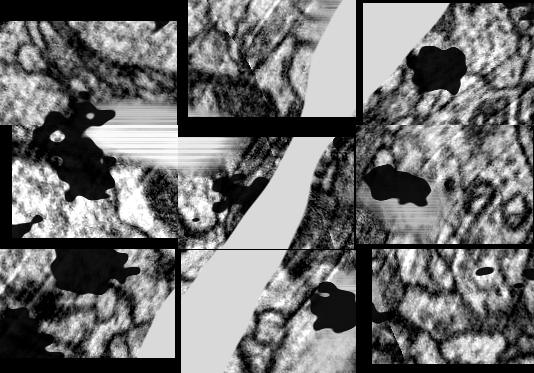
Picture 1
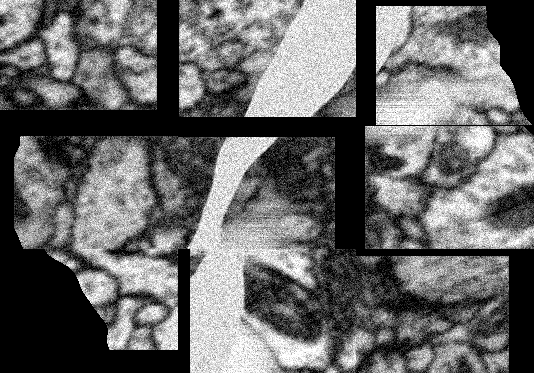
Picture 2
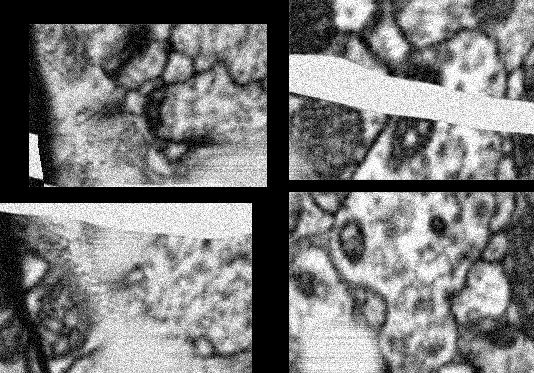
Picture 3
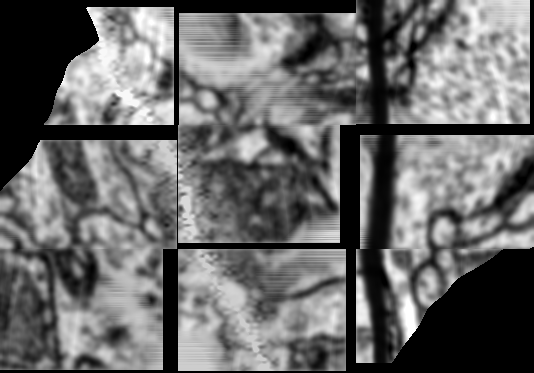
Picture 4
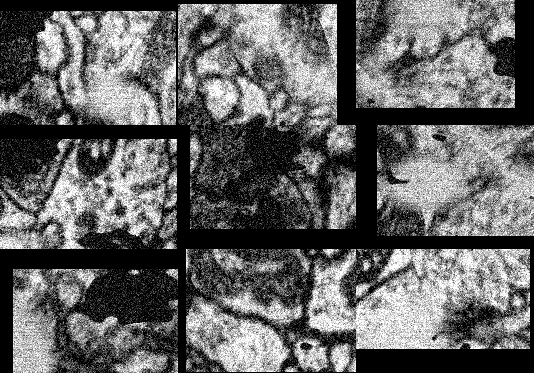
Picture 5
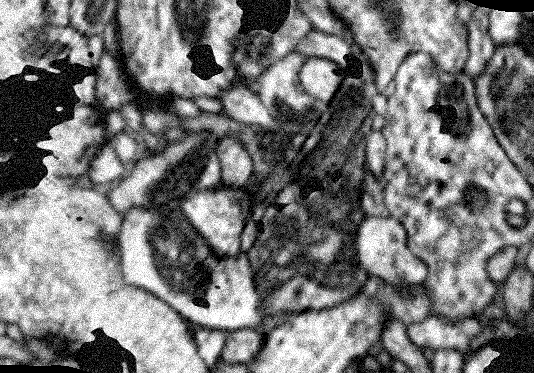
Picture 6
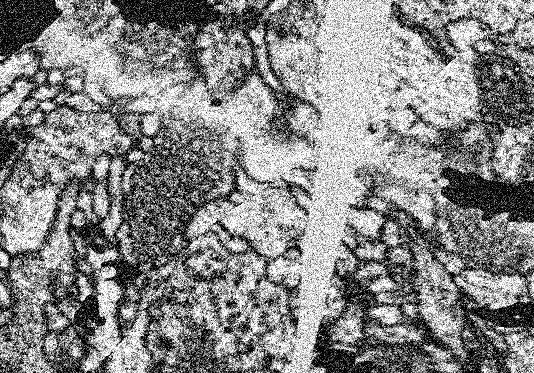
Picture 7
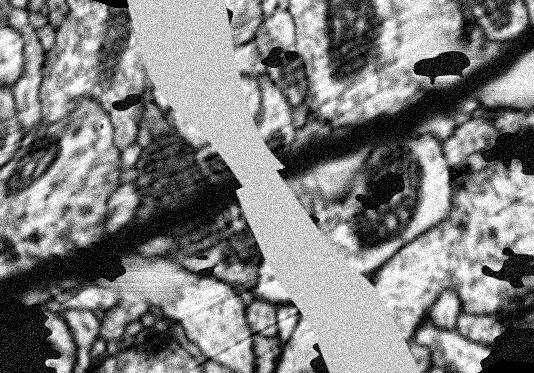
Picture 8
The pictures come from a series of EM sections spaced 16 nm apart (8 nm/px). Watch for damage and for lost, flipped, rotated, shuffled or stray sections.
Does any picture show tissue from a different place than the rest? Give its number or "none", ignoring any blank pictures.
7

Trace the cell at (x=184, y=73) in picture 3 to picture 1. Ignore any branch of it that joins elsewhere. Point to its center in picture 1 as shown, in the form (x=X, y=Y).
(x=31, y=60)

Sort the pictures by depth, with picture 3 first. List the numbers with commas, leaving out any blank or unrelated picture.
3, 4, 5, 8, 6, 2, 1

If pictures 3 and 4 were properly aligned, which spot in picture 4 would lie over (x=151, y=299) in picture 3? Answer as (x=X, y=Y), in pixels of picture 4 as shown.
(x=437, y=88)

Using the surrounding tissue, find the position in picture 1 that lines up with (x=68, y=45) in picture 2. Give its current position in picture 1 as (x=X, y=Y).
(x=472, y=342)

